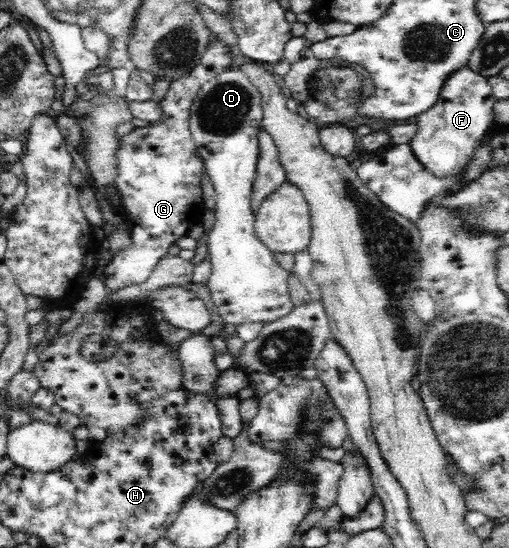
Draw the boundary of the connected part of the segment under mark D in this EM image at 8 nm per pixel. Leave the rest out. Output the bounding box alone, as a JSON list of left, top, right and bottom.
[189,67,294,326]

